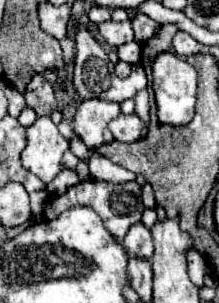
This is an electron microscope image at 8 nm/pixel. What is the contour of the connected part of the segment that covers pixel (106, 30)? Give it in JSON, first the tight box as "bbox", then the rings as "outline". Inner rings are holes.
{"bbox":[98,21,134,47],"outline":[[[104,21],[98,25],[98,31],[100,35],[106,39],[106,43],[118,47],[122,43],[128,43],[128,41],[134,41],[134,31],[132,31],[132,23],[130,21]]]}

